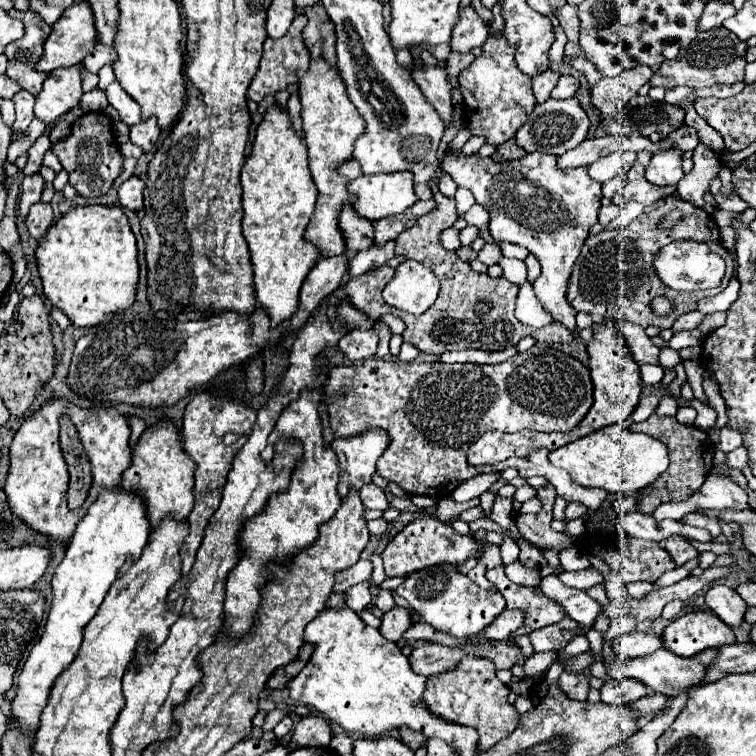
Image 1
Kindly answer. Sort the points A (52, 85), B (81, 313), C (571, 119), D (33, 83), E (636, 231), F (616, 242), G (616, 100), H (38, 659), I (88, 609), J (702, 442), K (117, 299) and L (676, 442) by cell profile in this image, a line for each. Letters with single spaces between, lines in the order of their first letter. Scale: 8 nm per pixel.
A
B K
C
D
E F
G
H I
J L

